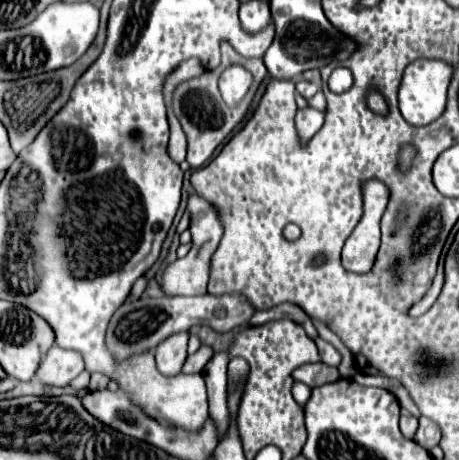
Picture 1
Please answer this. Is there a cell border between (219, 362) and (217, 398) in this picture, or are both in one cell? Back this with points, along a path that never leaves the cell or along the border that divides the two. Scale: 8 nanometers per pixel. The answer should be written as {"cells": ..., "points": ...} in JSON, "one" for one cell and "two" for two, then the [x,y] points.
{"cells":"one","points":[[217,380]]}

